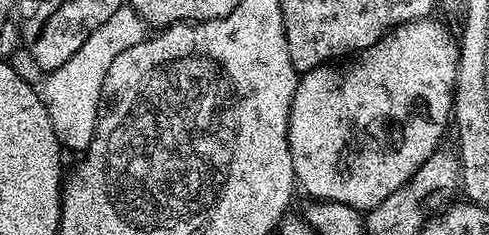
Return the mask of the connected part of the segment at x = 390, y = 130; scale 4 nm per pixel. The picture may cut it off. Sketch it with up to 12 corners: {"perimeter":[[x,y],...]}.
{"perimeter":[[416,19],[304,72],[293,177],[367,213],[442,146],[458,40]]}

